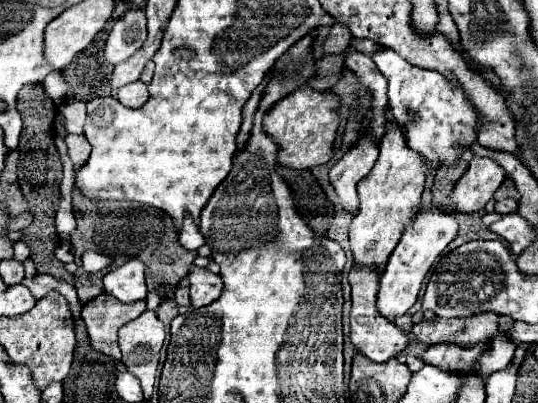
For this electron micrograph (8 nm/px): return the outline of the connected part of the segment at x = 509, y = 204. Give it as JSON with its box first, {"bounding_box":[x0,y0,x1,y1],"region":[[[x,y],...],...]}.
{"bounding_box":[495,198,519,214],"region":[[[503,198],[503,200],[495,202],[495,212],[499,212],[499,214],[511,214],[517,208],[519,208],[519,202],[515,198]]]}

